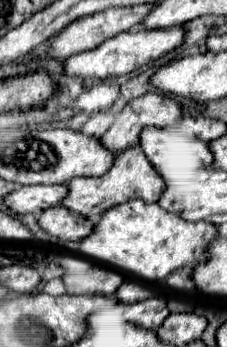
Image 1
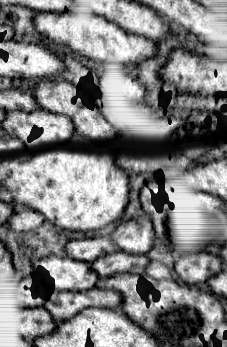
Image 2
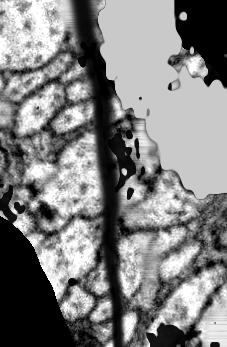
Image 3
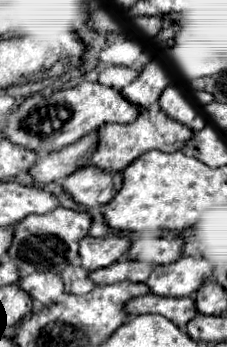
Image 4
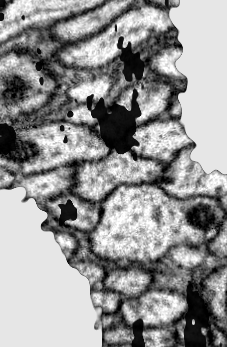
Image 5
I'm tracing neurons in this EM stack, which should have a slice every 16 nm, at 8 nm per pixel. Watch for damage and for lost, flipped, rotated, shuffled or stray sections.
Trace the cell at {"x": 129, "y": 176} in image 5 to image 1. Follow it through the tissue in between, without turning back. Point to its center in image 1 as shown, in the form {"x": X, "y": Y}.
{"x": 129, "y": 175}

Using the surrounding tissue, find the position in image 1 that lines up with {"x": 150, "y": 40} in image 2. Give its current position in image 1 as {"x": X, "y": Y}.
{"x": 72, "y": 56}

